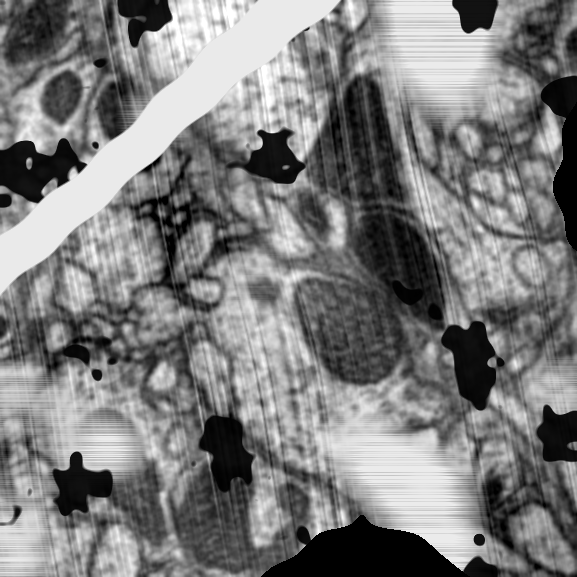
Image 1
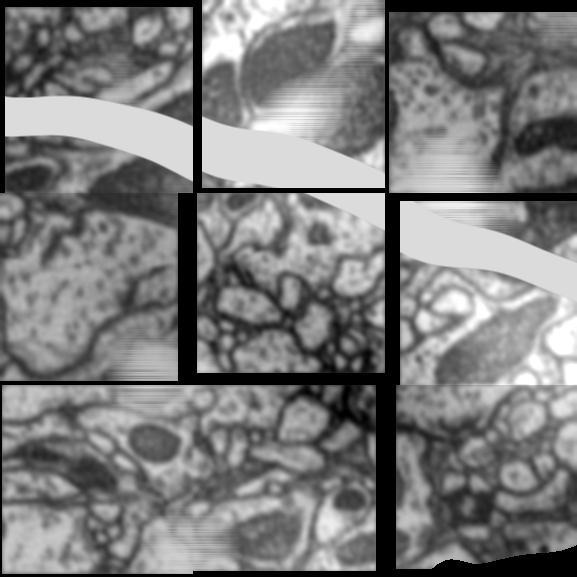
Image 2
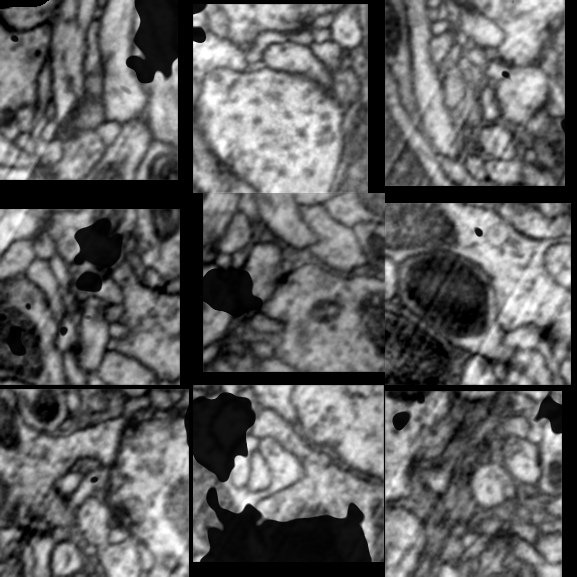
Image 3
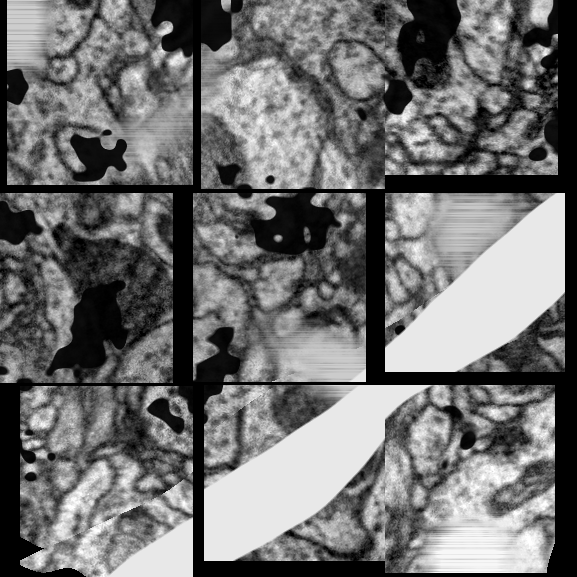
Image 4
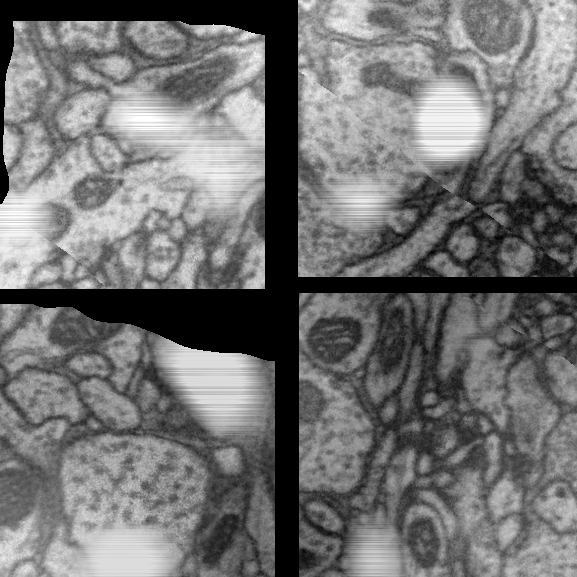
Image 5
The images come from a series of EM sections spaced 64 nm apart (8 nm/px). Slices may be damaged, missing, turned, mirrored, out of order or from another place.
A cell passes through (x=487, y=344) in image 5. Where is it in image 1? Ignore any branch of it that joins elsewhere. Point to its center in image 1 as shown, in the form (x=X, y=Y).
(x=75, y=290)

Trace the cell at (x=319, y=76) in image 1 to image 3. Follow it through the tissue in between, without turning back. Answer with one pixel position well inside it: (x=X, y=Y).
(x=286, y=57)

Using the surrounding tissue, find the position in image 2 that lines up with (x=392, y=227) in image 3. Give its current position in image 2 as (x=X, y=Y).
(x=225, y=118)

